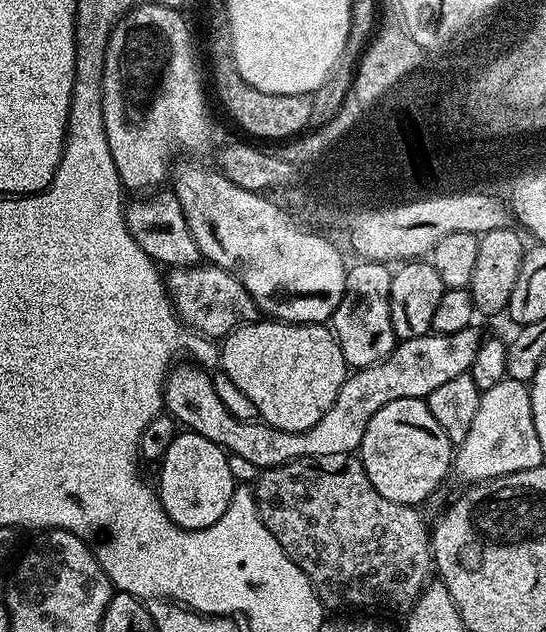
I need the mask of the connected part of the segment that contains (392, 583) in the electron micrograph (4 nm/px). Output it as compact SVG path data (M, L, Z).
M346 452L345 454L329 454L321 458L301 458L293 462L285 462L276 468L264 468L258 473L259 481L255 484L254 507L259 510L259 522L267 527L267 532L273 534L277 542L281 542L281 550L289 554L289 558L309 578L315 587L315 595L324 609L330 608L383 608L383 612L390 614L393 606L409 606L412 608L417 598L423 593L433 576L433 553L431 550L431 532L429 524L423 521L418 507L391 502L383 498L374 489L373 483L366 476L365 466L358 455Z

